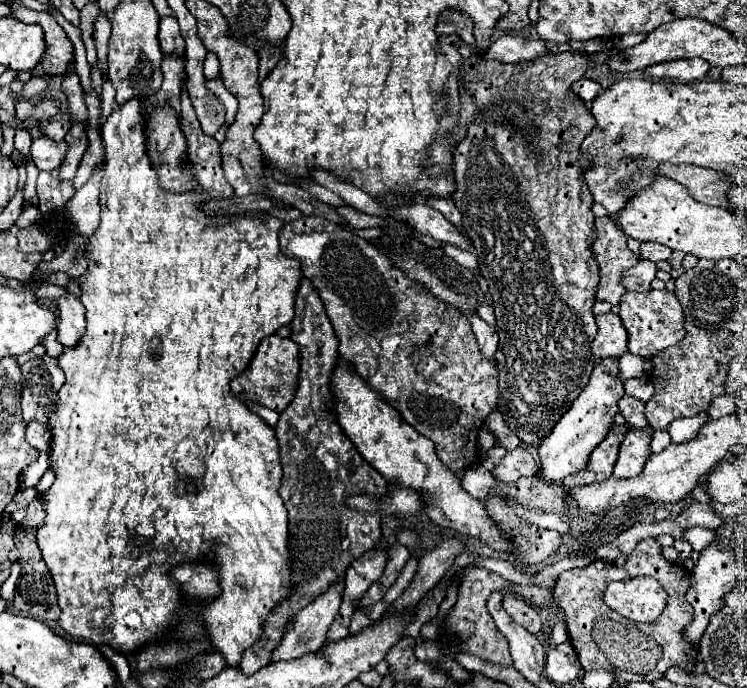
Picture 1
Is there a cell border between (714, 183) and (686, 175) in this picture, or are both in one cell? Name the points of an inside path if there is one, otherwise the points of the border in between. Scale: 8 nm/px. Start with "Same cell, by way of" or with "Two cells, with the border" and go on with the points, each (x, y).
Same cell, by way of (701, 179)

